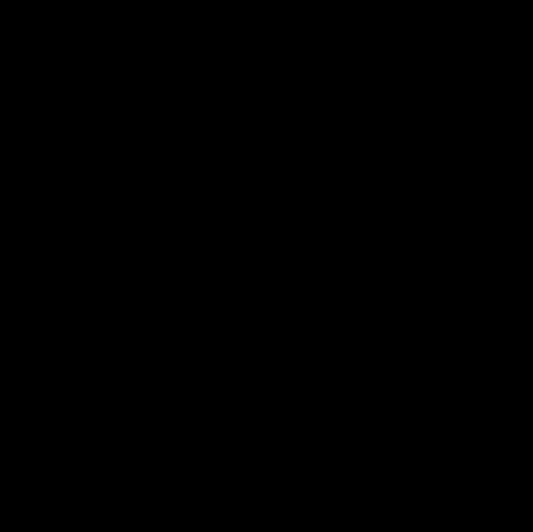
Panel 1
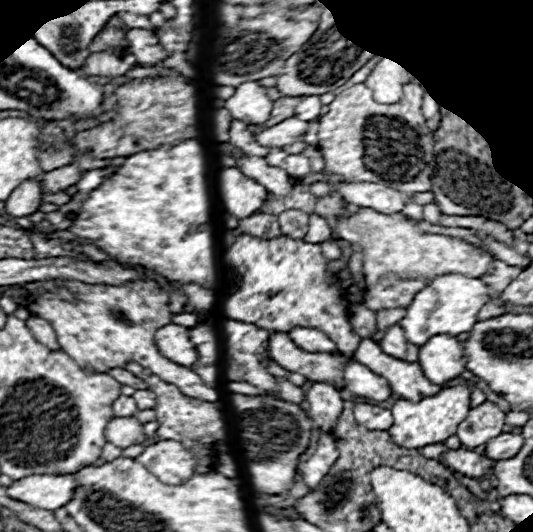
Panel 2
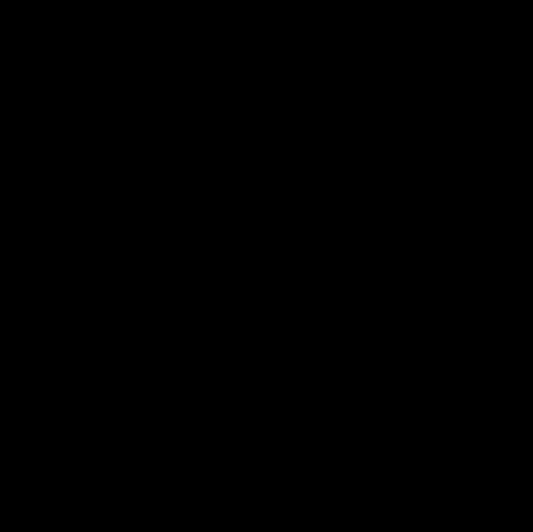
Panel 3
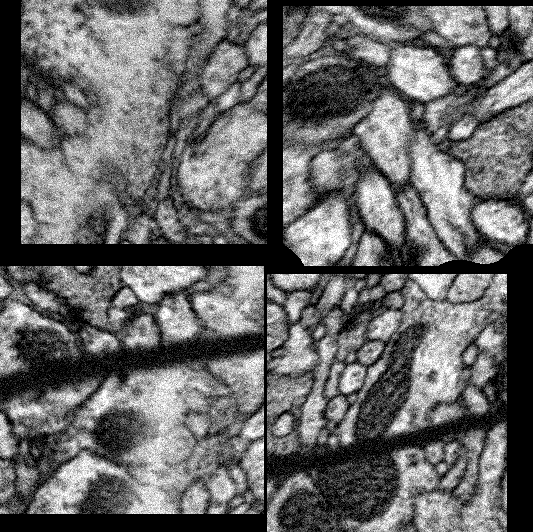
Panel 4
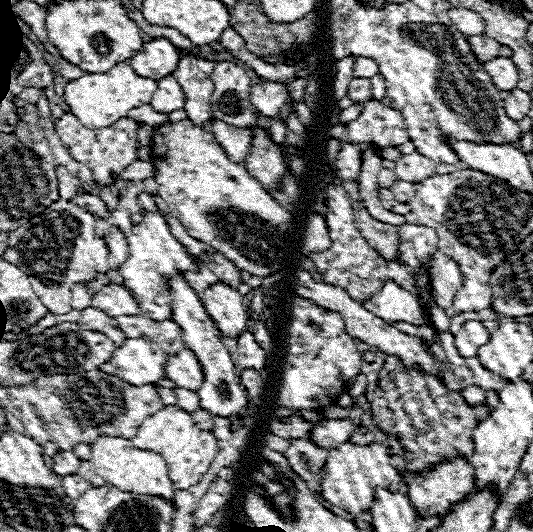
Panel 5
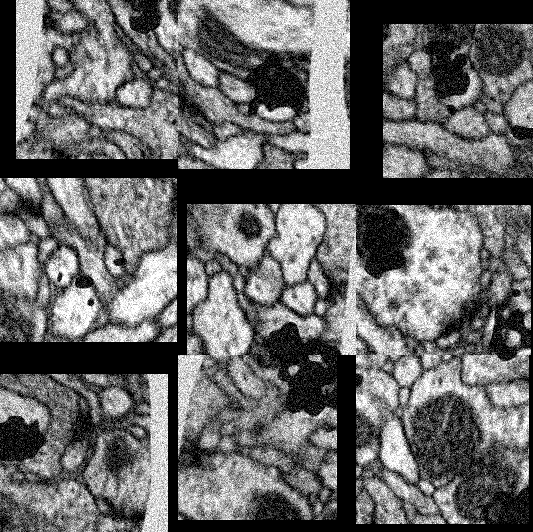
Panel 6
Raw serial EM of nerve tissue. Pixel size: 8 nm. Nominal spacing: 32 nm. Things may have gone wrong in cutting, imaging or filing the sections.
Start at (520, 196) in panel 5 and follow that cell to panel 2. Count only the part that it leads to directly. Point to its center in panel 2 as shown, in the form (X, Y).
(47, 411)

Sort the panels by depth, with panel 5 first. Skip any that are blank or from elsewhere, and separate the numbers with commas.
5, 6, 4, 2

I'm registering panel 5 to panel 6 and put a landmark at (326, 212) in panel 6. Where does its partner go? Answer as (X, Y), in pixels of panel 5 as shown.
(83, 129)

